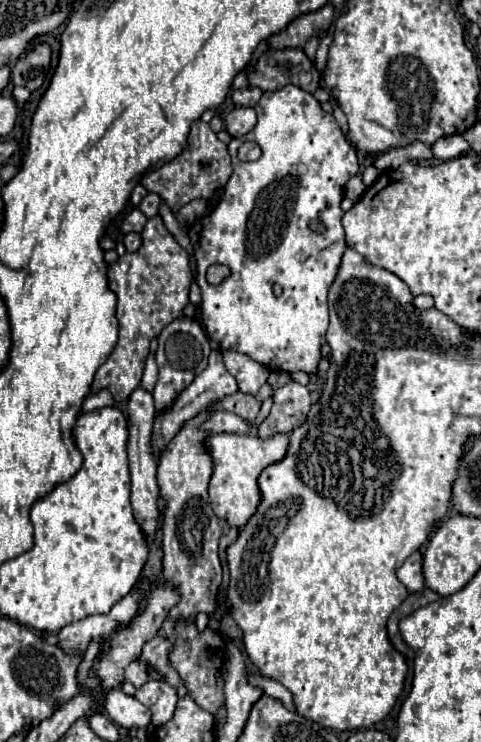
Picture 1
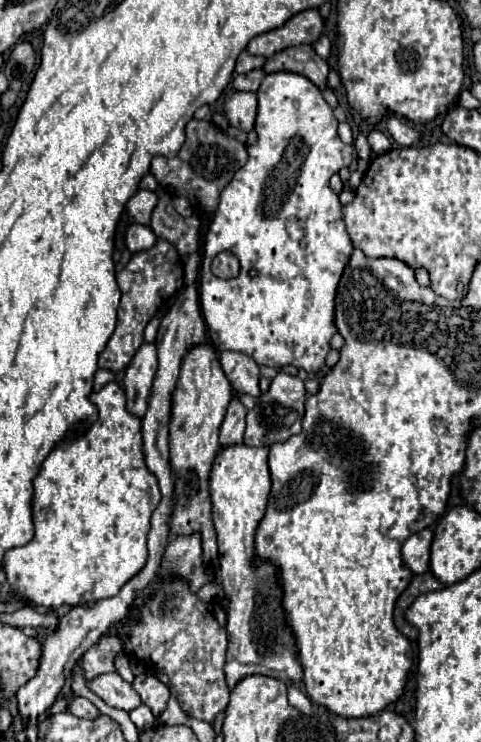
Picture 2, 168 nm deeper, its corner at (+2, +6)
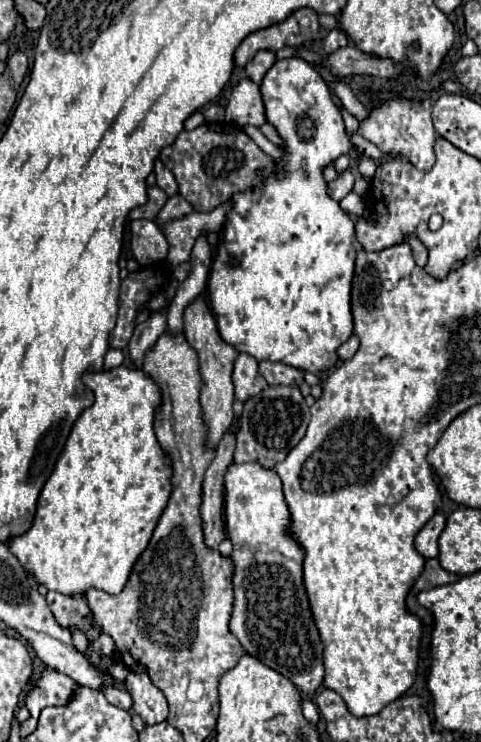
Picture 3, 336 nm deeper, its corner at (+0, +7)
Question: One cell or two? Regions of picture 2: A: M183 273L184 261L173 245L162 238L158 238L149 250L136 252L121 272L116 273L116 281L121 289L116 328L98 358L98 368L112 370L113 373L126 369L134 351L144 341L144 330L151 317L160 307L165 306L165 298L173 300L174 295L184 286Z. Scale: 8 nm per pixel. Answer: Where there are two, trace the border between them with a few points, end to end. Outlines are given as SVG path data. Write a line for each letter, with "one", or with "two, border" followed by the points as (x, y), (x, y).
A: one

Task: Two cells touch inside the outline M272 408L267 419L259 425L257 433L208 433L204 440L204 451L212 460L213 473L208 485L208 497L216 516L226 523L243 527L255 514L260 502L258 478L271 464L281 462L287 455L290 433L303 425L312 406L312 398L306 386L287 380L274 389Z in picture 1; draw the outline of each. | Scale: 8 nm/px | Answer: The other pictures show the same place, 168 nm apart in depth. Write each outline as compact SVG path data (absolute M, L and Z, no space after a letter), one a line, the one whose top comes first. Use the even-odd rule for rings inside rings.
M289 379L274 390L269 416L259 425L256 433L262 439L279 432L293 432L304 424L312 406L310 392L302 384Z
M279 432L262 439L256 433L208 433L204 440L204 451L212 460L213 473L208 485L208 497L216 516L226 523L243 527L255 514L260 502L258 478L271 464L281 462L287 455L290 433Z

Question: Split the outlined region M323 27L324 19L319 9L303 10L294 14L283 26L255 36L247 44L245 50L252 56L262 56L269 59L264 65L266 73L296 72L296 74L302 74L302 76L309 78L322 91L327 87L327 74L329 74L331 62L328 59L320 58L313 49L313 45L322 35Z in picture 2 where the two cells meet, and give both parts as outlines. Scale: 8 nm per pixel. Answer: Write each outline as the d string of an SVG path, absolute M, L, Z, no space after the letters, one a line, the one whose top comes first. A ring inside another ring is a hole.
M319 9L303 10L294 14L283 26L255 36L245 50L252 56L270 59L277 52L300 44L314 45L322 35L324 19Z
M300 44L277 52L264 65L264 70L266 73L286 71L302 74L322 91L327 87L330 65L330 60L317 55L313 45Z

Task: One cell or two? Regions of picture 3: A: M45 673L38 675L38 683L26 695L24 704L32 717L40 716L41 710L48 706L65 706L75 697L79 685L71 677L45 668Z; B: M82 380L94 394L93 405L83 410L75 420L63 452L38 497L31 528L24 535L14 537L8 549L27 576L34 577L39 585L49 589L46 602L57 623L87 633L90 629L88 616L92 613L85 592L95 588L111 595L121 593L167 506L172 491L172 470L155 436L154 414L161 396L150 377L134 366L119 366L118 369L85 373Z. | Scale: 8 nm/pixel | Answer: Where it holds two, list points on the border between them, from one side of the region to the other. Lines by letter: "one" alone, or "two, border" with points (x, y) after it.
A: one
B: two, border (49, 591), (66, 594), (83, 596)

